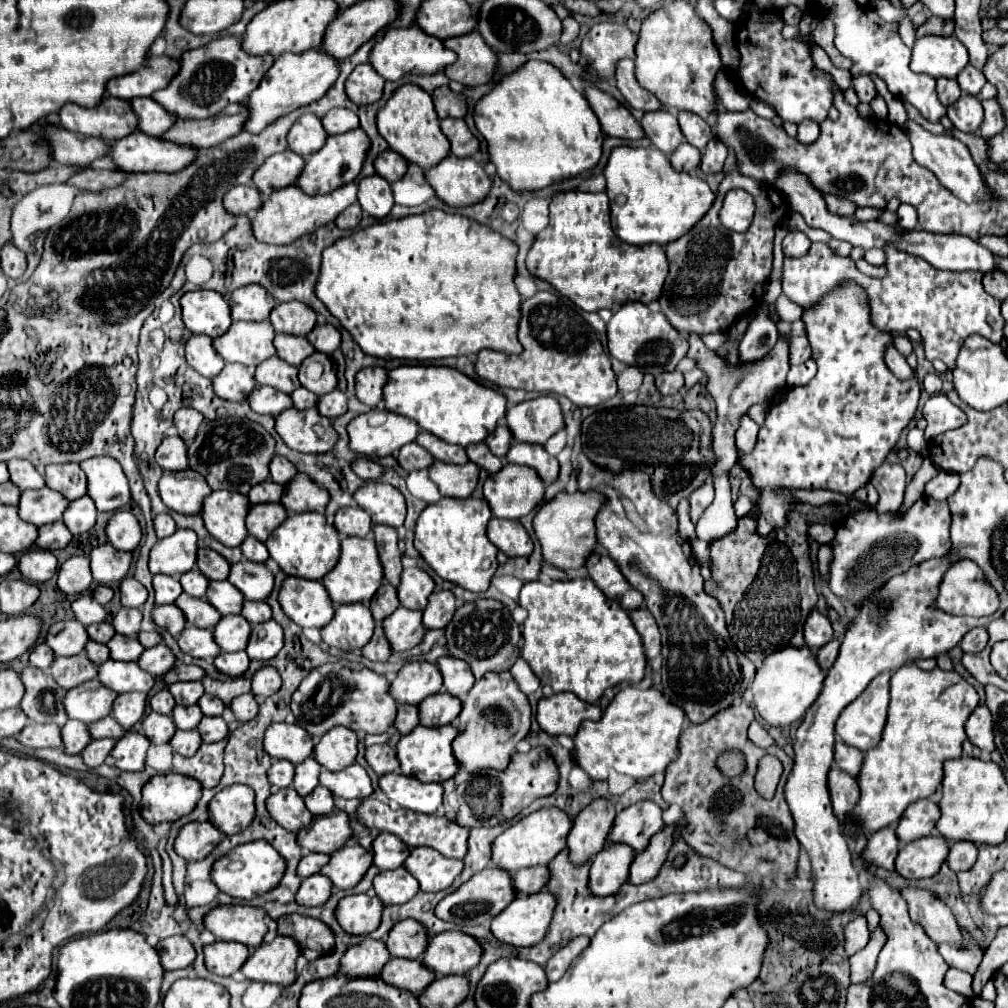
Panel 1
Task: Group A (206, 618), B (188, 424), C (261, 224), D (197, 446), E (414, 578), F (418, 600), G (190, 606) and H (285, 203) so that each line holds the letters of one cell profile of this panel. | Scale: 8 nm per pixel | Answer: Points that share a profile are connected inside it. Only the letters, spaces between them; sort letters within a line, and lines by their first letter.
A G
B
C H
D
E F

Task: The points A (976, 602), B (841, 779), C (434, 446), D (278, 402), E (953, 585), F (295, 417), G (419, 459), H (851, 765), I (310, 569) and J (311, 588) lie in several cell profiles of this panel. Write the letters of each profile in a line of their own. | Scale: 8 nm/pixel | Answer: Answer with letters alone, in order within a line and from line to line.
A E
B
C
D
F
G
H
I
J

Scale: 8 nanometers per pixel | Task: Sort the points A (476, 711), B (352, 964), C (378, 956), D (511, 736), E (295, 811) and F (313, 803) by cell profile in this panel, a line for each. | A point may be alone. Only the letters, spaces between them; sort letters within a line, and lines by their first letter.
A D
B C
E
F

